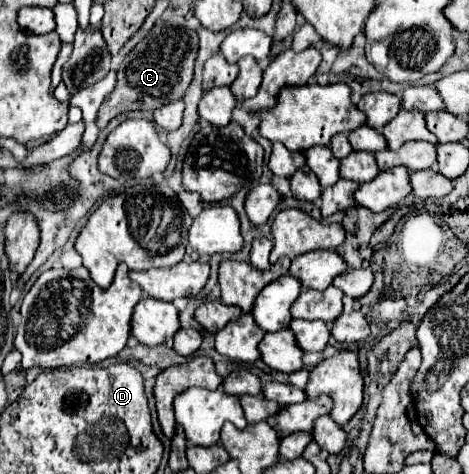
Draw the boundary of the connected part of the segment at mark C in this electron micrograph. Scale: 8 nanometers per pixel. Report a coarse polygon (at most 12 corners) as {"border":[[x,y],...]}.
{"border":[[155,25],[125,57],[97,127],[155,111],[193,79],[197,33]]}

